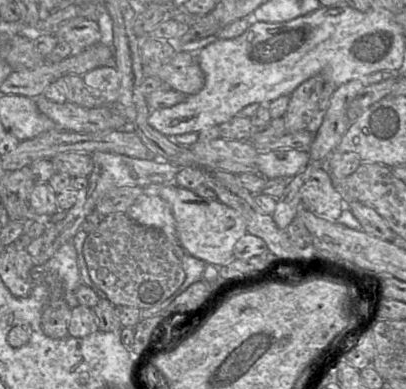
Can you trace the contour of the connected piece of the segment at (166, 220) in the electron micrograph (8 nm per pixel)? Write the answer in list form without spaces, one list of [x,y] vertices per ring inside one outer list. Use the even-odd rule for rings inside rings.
[[[156,194],[138,198],[126,211],[135,222],[161,230],[166,237],[177,242],[175,219],[169,204]]]

